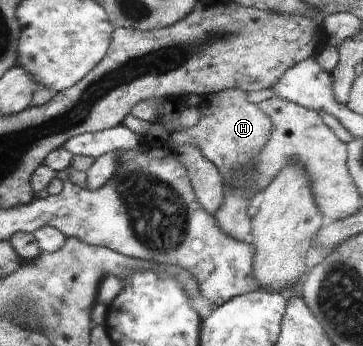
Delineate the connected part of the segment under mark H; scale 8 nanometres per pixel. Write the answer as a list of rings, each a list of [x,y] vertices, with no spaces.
[[[230,88],[201,95],[199,106],[202,109],[202,118],[200,118],[200,122],[177,134],[177,137],[182,139],[192,138],[204,156],[217,166],[223,181],[224,202],[222,202],[220,210],[214,212],[214,216],[217,218],[222,232],[226,232],[228,236],[234,236],[238,240],[250,237],[254,209],[262,199],[260,195],[264,189],[262,191],[254,190],[254,194],[250,194],[246,186],[248,186],[248,182],[252,182],[250,178],[256,176],[256,180],[258,180],[258,168],[254,168],[254,162],[260,156],[260,152],[264,150],[272,128],[270,118],[258,108],[257,104],[251,102],[248,96],[248,91],[240,88]]]

